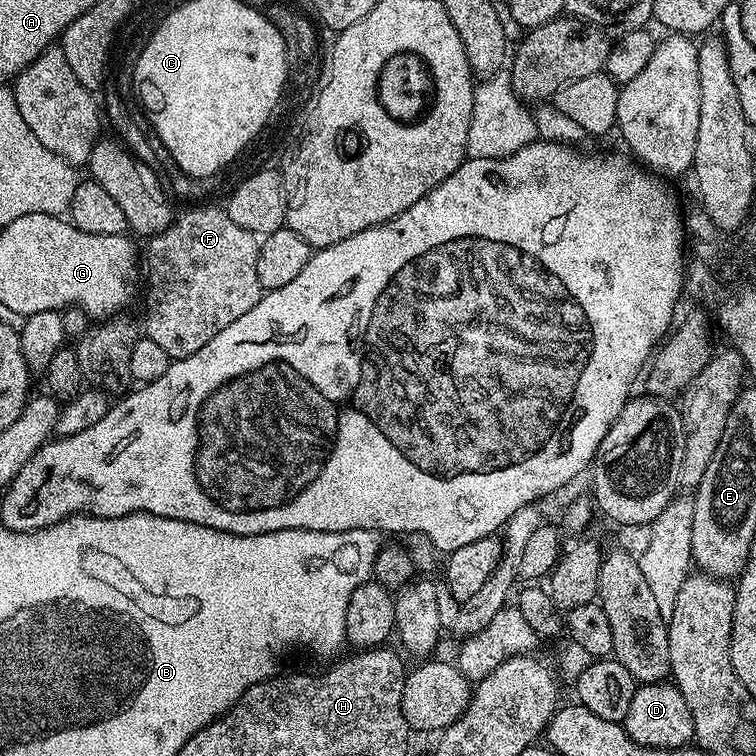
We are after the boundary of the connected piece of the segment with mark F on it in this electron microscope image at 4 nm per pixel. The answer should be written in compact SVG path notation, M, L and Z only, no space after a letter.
M223 207L220 208L192 208L189 212L184 212L175 217L168 228L162 230L154 237L147 241L148 253L143 253L142 268L148 271L148 289L144 292L144 324L142 320L142 332L147 339L158 342L158 346L162 346L162 350L166 350L169 361L181 360L190 354L198 354L198 350L202 350L202 346L206 346L208 342L220 330L226 330L226 326L230 326L230 322L234 322L234 318L242 318L242 314L246 314L246 310L250 310L256 305L262 295L262 289L258 282L258 250L260 249L260 240L250 230L242 230L242 226L238 226L238 222L234 222L234 218L230 218L227 211Z

